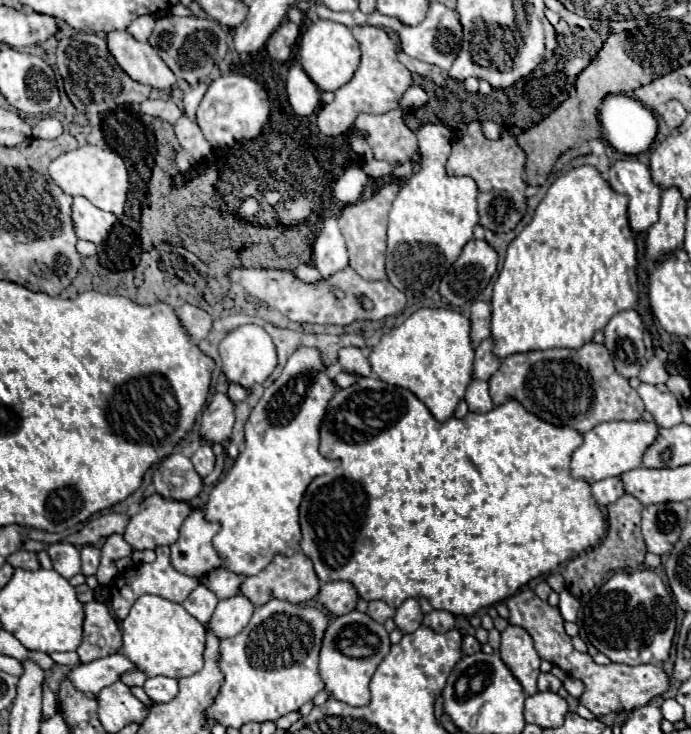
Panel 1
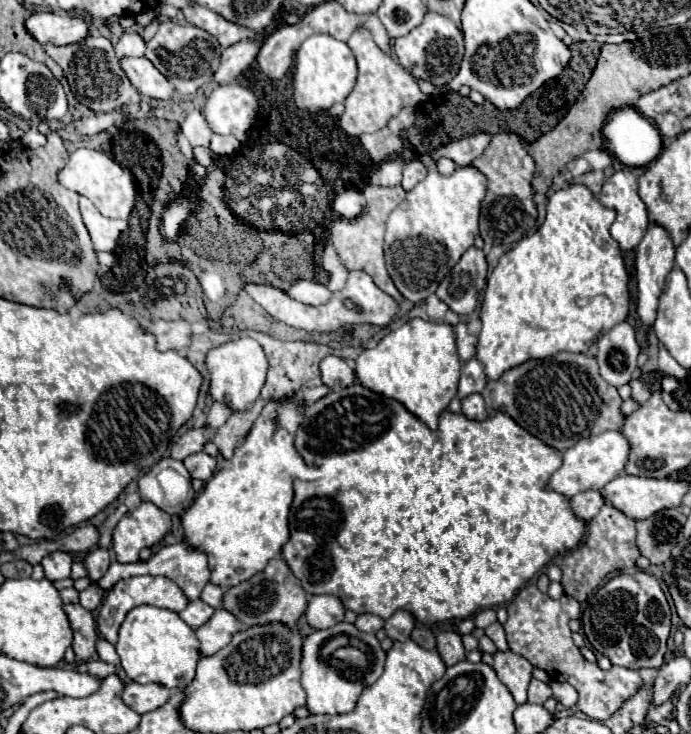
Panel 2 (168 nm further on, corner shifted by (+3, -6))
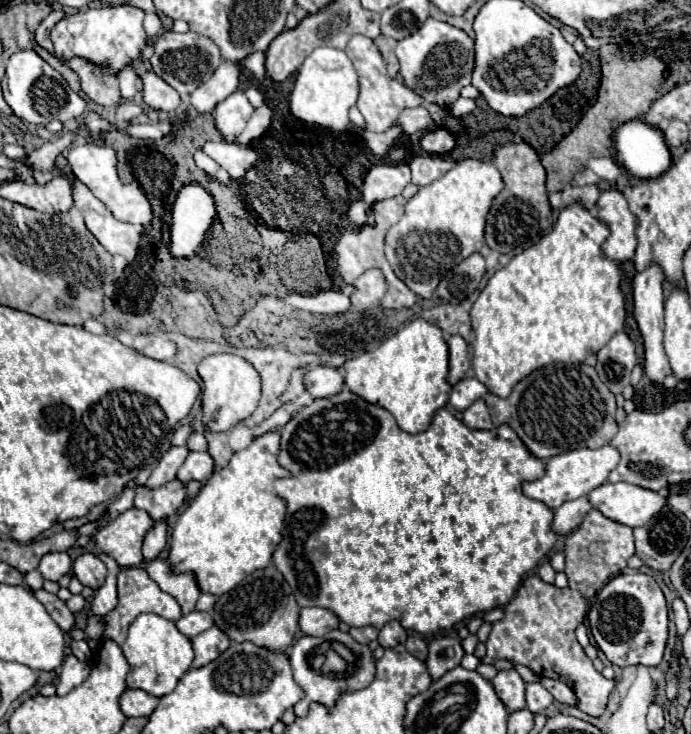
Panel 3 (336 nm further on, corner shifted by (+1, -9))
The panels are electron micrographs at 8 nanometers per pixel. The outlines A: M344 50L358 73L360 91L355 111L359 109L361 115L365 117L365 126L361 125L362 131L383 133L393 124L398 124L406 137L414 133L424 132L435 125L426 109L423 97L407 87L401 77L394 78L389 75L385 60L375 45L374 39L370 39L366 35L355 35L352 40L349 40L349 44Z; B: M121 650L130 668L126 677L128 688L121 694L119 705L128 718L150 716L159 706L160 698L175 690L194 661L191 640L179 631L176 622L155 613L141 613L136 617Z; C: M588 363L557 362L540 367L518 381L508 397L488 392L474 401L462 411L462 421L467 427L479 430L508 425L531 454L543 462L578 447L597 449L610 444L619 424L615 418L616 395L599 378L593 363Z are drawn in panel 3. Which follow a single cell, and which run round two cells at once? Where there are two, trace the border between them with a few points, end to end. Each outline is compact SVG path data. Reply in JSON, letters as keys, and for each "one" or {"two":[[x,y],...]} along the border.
{"A":{"two":[[424,105],[407,107],[397,117],[396,123]]},"B":{"two":[[127,688],[141,688],[154,696],[160,697]]},"C":{"two":[[484,398],[483,400],[490,419],[494,425]]}}

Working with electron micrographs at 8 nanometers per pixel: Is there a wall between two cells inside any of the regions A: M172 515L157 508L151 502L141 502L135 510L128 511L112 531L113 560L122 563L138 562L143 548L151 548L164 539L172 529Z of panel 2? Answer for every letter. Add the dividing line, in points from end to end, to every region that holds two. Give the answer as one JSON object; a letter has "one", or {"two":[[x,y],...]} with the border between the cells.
{"A":"one"}

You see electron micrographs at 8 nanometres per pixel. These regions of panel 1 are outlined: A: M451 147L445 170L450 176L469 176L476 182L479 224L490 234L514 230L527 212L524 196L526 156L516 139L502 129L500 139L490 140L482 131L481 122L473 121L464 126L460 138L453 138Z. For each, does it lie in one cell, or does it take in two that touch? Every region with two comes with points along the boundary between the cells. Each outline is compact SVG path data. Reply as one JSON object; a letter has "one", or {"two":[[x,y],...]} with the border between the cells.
{"A":"one"}

